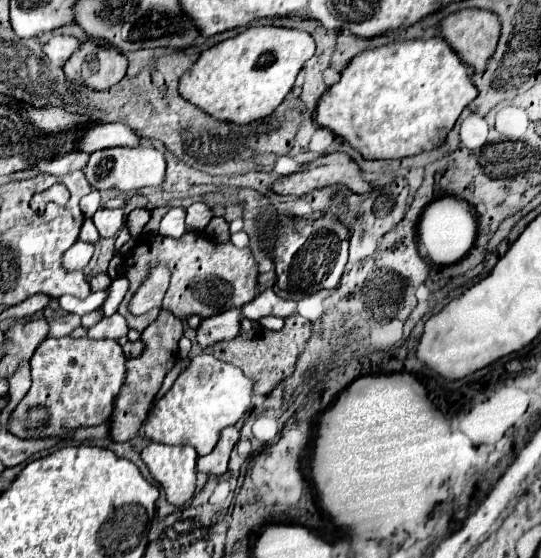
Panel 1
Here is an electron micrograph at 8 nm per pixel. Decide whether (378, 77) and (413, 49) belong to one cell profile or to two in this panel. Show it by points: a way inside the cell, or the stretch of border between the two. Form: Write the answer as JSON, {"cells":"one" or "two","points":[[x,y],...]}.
{"cells":"one","points":[[382,79]]}

